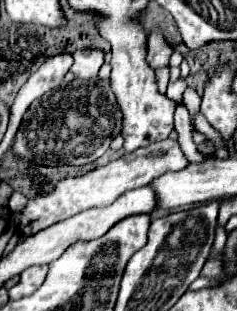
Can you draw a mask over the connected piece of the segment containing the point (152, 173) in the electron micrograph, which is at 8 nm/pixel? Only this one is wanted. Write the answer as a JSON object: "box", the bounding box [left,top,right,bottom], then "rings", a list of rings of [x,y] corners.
{"box":[18,139,188,237],"rings":[[[164,139],[158,143],[152,143],[148,147],[142,147],[134,153],[126,153],[114,161],[110,161],[104,167],[96,167],[94,171],[80,175],[80,177],[68,177],[62,179],[50,193],[46,195],[38,195],[36,199],[28,199],[26,207],[22,209],[20,215],[20,223],[18,223],[18,231],[22,237],[30,237],[36,235],[38,231],[64,221],[76,213],[82,213],[84,209],[92,209],[92,207],[104,207],[110,205],[112,201],[116,201],[116,197],[120,197],[124,191],[130,189],[138,189],[148,185],[150,181],[154,181],[156,177],[168,173],[168,171],[180,171],[188,165],[186,157],[182,155],[182,149],[178,145],[178,141],[174,139]]]}

